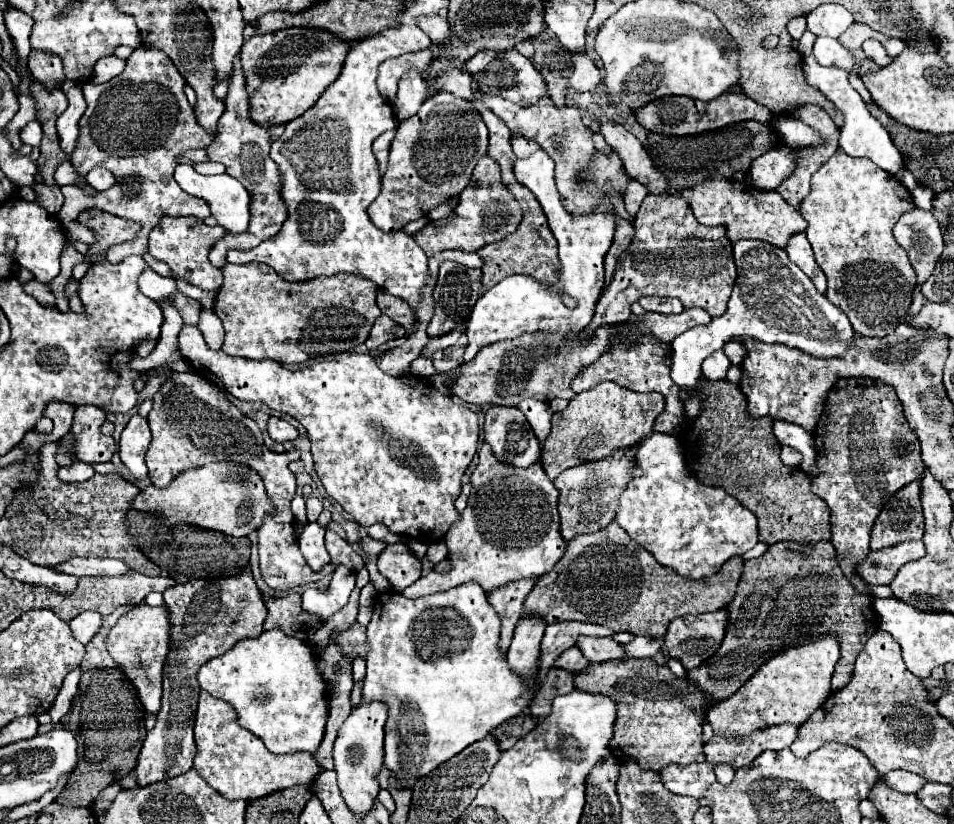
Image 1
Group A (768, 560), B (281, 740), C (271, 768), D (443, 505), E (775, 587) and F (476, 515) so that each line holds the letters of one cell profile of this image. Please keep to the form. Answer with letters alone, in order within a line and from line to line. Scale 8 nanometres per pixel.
A E
B
C
D
F

